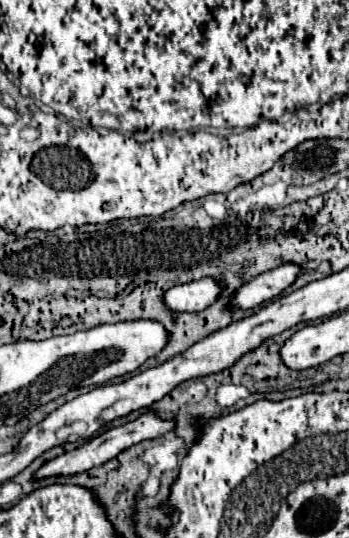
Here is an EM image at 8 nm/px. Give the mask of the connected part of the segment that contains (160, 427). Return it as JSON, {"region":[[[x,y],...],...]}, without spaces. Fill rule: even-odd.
{"region":[[[147,412],[147,414],[139,416],[135,422],[123,424],[123,426],[119,426],[119,428],[111,428],[111,430],[107,430],[105,434],[95,436],[95,438],[89,440],[87,444],[83,444],[83,446],[79,446],[79,448],[75,448],[75,450],[71,450],[71,452],[65,452],[65,454],[61,454],[61,456],[45,462],[45,464],[33,474],[33,478],[35,478],[35,480],[41,480],[41,478],[73,476],[73,474],[87,472],[87,470],[91,470],[91,468],[95,468],[95,466],[101,466],[101,464],[105,464],[107,460],[115,458],[115,456],[117,456],[119,452],[123,452],[125,448],[129,448],[129,446],[133,446],[133,444],[137,444],[137,442],[143,442],[143,440],[157,438],[157,436],[169,432],[169,430],[173,430],[173,422],[171,422],[171,420],[163,420],[163,418],[155,416],[153,412]]]}

